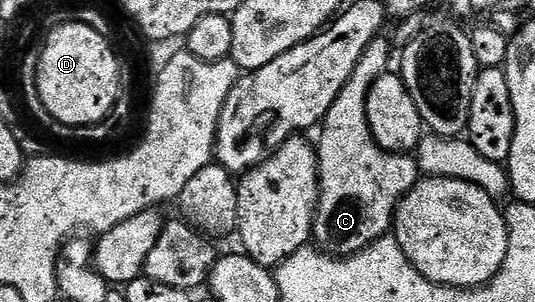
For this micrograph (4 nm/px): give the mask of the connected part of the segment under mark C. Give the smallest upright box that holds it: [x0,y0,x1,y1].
[312,36,420,257]

